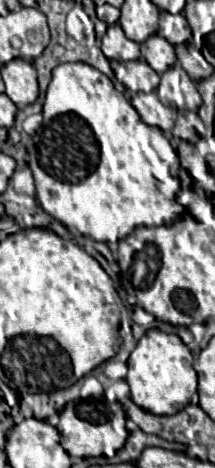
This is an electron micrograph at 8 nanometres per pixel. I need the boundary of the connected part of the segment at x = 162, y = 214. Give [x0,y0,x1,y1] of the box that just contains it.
[28,62,184,246]

